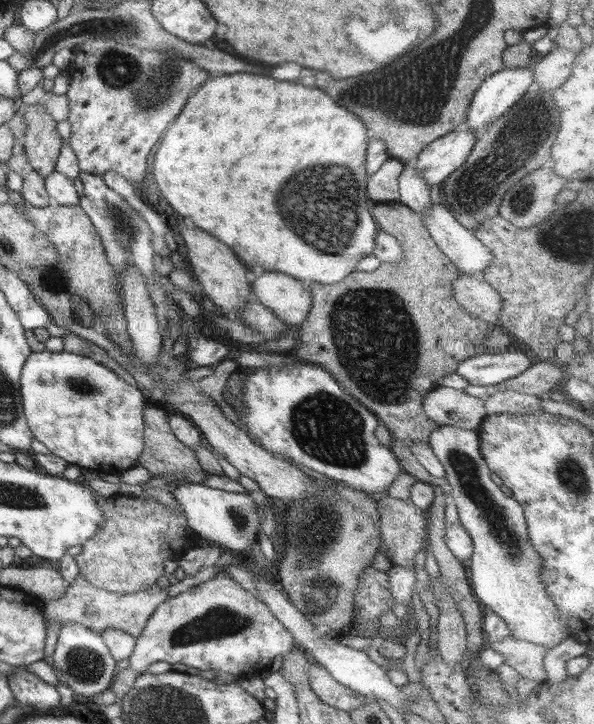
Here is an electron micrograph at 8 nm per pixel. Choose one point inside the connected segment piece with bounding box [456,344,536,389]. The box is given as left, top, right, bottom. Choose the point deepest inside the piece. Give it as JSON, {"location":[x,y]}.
{"location":[485,369]}

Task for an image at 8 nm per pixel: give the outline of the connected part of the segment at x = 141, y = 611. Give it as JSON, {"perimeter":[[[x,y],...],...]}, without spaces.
{"perimeter":[[[79,574],[72,584],[67,585],[64,596],[44,604],[43,613],[54,628],[60,628],[64,623],[80,623],[99,633],[107,628],[115,628],[137,638],[156,608],[166,599],[168,599],[168,589],[162,590],[157,584],[148,590],[120,595],[96,588],[96,585],[90,584]]]}

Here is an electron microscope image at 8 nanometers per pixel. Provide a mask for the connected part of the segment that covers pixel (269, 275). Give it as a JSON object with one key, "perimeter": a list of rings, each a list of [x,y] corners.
{"perimeter":[[[258,271],[252,281],[251,292],[255,300],[266,305],[272,312],[285,322],[287,326],[299,326],[308,316],[313,302],[313,294],[308,290],[307,283],[276,271]]]}

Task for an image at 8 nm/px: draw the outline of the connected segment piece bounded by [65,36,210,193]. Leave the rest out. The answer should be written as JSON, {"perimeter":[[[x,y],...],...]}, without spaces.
{"perimeter":[[[101,36],[100,38],[94,38],[94,40],[86,40],[84,43],[81,43],[74,48],[74,53],[76,56],[74,61],[77,73],[70,78],[69,90],[65,95],[69,100],[69,113],[67,118],[67,121],[71,126],[69,145],[75,152],[78,166],[82,172],[89,172],[90,174],[100,176],[109,170],[115,170],[120,176],[123,176],[126,180],[134,183],[137,187],[138,193],[140,193],[143,183],[145,183],[149,176],[146,171],[146,166],[148,166],[148,156],[150,156],[152,148],[156,146],[156,142],[160,142],[160,138],[164,136],[164,132],[168,132],[172,120],[182,112],[182,106],[186,104],[186,100],[190,98],[190,94],[196,92],[196,88],[200,88],[200,84],[204,84],[210,76],[208,76],[208,72],[204,72],[204,70],[200,70],[198,66],[194,66],[194,63],[191,60],[180,58],[170,52],[143,51],[135,46],[122,45],[119,41],[114,40],[110,36]]]}

